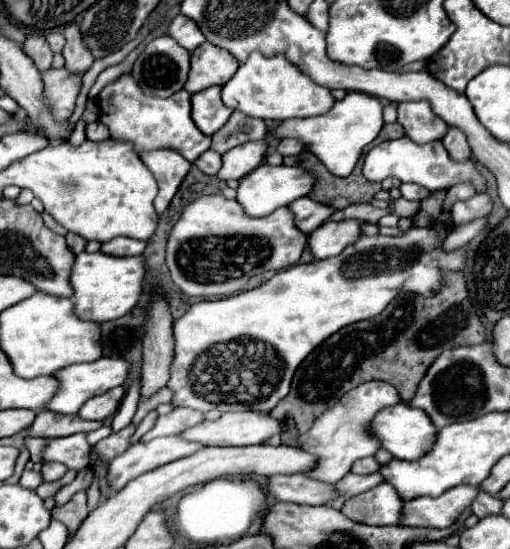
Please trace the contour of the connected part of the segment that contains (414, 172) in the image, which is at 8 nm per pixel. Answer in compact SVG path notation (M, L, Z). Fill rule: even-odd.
M402 136L398 140L386 140L368 152L362 172L368 180L374 180L374 182L382 182L384 178L392 176L392 178L398 178L400 182L420 184L420 186L428 188L430 192L432 190L448 190L462 182L472 182L476 192L486 190L486 180L476 170L476 164L472 160L464 160L464 162L450 160L450 154L446 152L446 148L440 140L428 142L428 144L416 144L408 136Z

